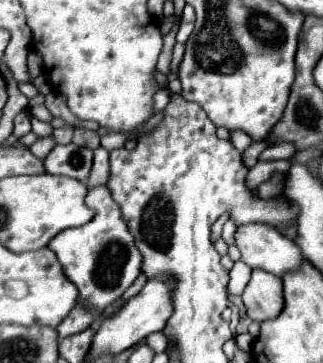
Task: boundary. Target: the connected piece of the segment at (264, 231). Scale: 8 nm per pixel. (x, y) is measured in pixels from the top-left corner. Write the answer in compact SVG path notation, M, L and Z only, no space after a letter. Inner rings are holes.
M266 223L238 227L236 245L248 267L264 269L276 277L284 277L304 263L300 247Z

